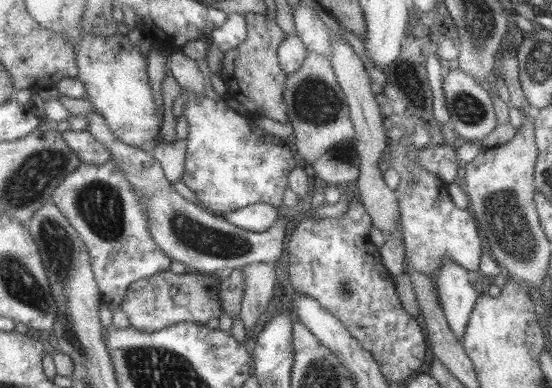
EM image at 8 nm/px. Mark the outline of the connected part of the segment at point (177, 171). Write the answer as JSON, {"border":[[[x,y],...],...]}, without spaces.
{"border":[[[162,134],[158,135],[158,145],[152,153],[165,167],[166,177],[172,183],[181,182],[186,169],[186,155],[188,155],[188,138],[177,139],[173,143],[162,140]]]}

